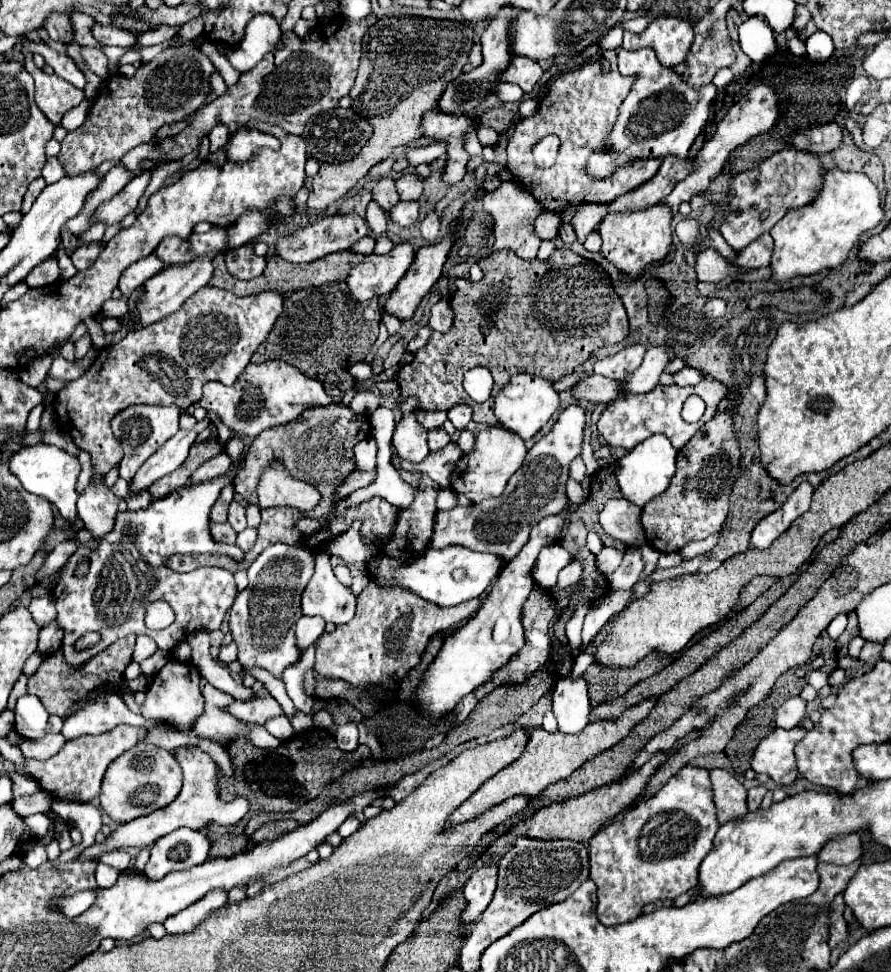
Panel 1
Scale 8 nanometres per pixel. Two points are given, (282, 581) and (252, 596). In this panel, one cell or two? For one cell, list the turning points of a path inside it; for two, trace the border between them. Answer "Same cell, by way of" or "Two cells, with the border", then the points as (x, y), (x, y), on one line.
Same cell, by way of (268, 591)

